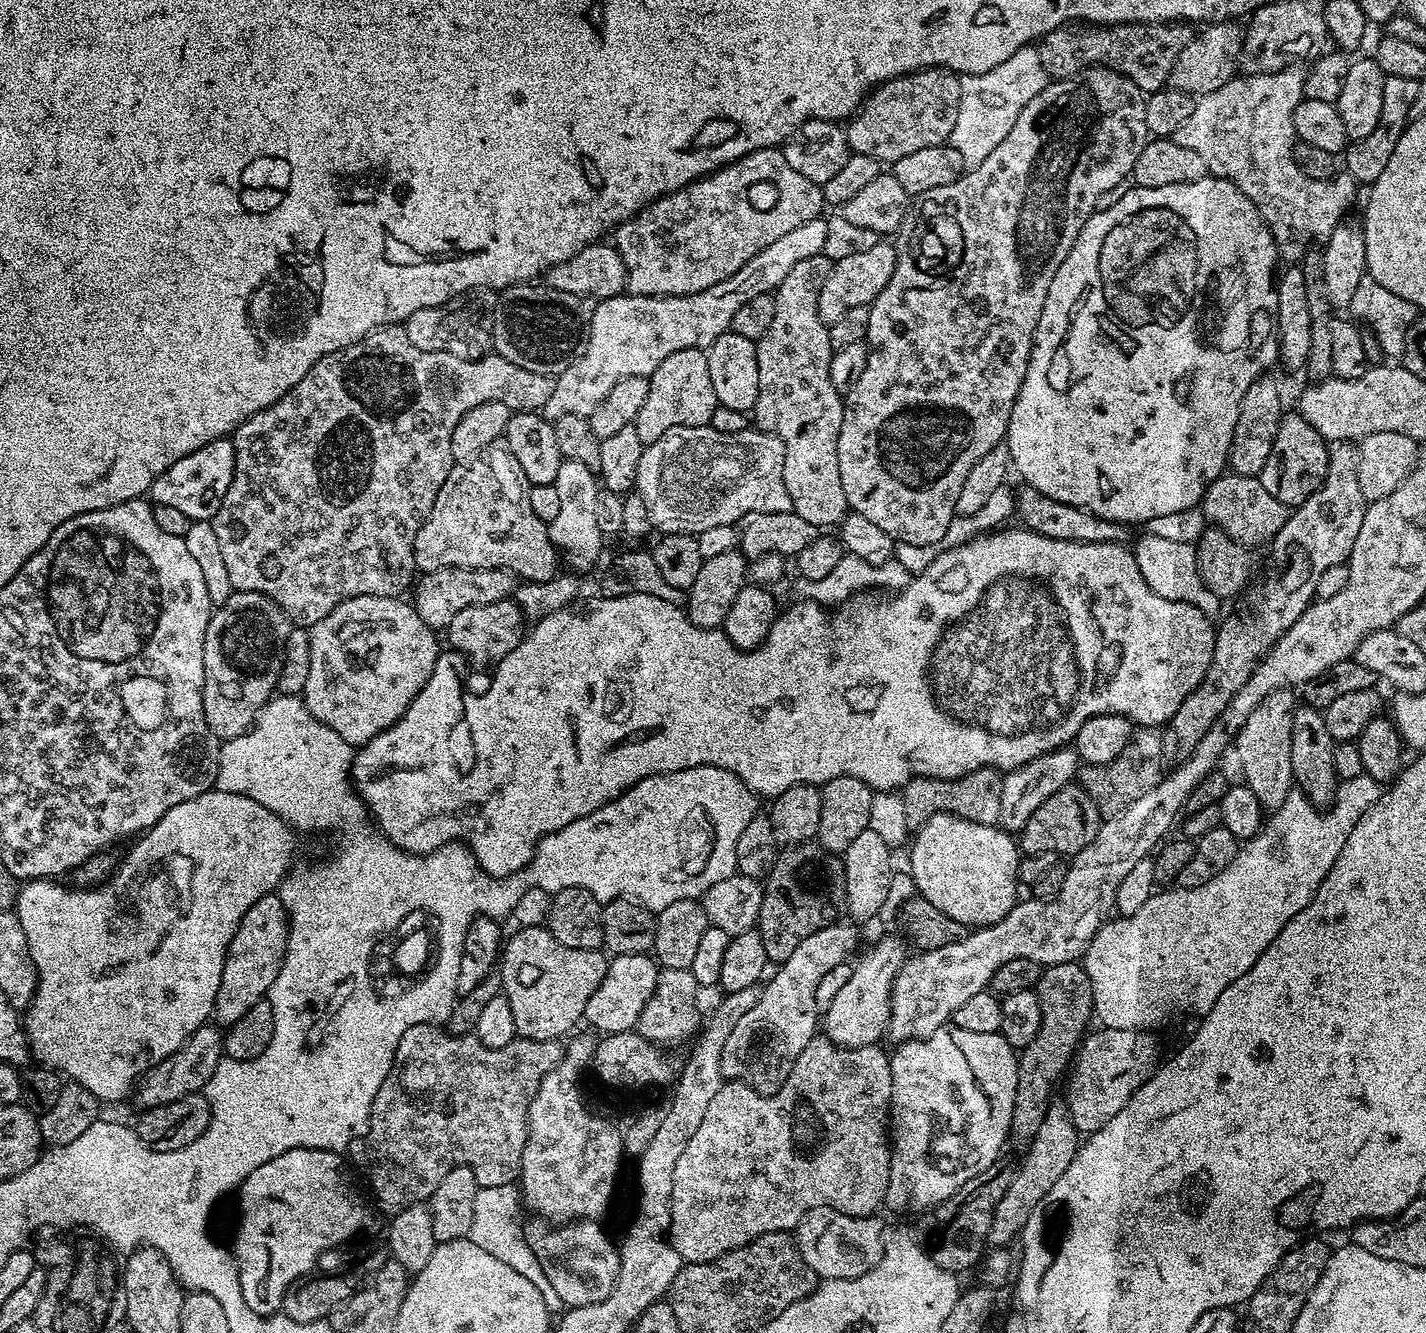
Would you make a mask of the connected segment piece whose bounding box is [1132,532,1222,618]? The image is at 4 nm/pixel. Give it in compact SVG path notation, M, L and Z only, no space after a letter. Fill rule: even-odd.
M1149 532L1133 545L1133 556L1138 562L1139 572L1146 579L1146 584L1159 597L1170 598L1171 601L1186 601L1202 610L1210 618L1220 610L1221 597L1216 596L1201 580L1200 567L1197 566L1195 545L1186 542L1169 541Z

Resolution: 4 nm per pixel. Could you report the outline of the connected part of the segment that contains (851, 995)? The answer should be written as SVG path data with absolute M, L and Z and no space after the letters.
M899 935L884 936L860 961L852 964L850 978L838 990L834 1002L826 1005L822 1012L822 1032L828 1037L831 1044L837 1044L839 1048L871 1048L885 1039L888 1030L888 1019L892 1013L892 987L898 970L905 962L906 944Z

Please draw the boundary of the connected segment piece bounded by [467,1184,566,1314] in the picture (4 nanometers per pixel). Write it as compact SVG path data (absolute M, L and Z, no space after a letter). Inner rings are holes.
M516 1184L506 1186L477 1187L474 1198L474 1222L470 1222L467 1239L474 1242L474 1246L482 1246L486 1254L494 1254L498 1262L506 1262L510 1270L518 1270L522 1278L527 1278L538 1286L538 1294L542 1294L542 1302L546 1302L549 1313L560 1314L566 1306L562 1298L558 1298L554 1286L550 1286L550 1278L542 1270L536 1257L535 1247L524 1237L524 1224L520 1221L520 1208L522 1209L522 1193Z

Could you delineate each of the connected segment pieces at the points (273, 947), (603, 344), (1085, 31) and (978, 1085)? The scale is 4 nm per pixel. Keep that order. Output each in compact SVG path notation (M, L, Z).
M269 894L258 898L250 910L242 918L238 930L228 947L228 953L222 966L222 982L218 986L215 1019L227 1026L238 1022L250 1006L265 999L274 982L278 978L278 970L284 961L288 945L288 912L282 906L279 895Z
M824 218L802 222L802 226L754 254L738 274L693 296L621 294L599 301L590 322L588 345L574 363L566 366L563 374L555 377L554 394L550 394L542 409L544 417L555 422L566 414L589 416L598 407L598 402L602 402L602 398L606 398L606 394L610 394L624 378L651 377L653 370L678 350L708 349L723 332L731 329L734 314L744 303L750 302L750 298L758 298L758 294L775 293L776 287L798 262L823 253L827 226Z
M1080 22L1075 26L1055 28L1041 36L1038 41L1042 66L1048 71L1052 80L1065 80L1077 76L1087 68L1109 68L1134 82L1146 94L1157 92L1165 87L1170 78L1170 70L1174 70L1174 62L1178 62L1178 54L1186 47L1194 35L1194 28L1188 22L1150 22L1149 24L1117 24L1115 26L1089 26Z
M945 1026L934 1030L930 1035L922 1040L906 1040L899 1045L900 1048L895 1053L891 1053L892 1062L892 1106L890 1109L890 1182L886 1190L886 1198L884 1204L892 1212L924 1212L936 1208L942 1202L946 1202L946 1198L950 1198L962 1186L966 1186L966 1182L970 1182L970 1178L974 1178L978 1174L982 1174L982 1170L986 1170L992 1164L997 1163L1001 1159L1000 1151L1004 1148L1004 1143L1010 1140L1012 1130L1012 1115L1014 1114L1014 1094L1018 1086L1018 1059L1017 1049L1010 1046L1010 1042L1006 1042L1006 1038L1001 1036L999 1032L994 1034L977 1034L971 1030L958 1030L951 1026Z

